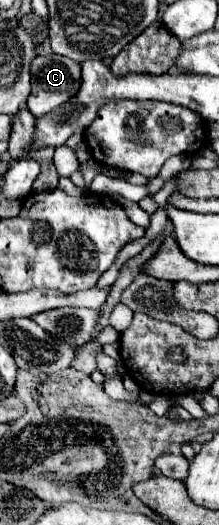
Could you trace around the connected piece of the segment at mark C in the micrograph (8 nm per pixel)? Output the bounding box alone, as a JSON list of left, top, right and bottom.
[28,56,82,118]

